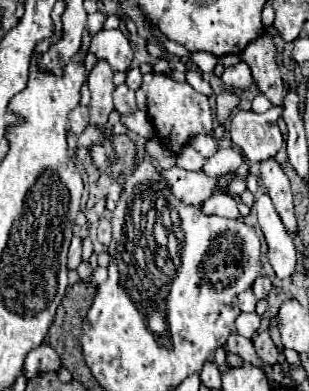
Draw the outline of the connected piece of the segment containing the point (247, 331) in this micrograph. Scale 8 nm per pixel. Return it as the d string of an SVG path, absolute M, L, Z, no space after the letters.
M239 314L237 318L237 332L249 340L253 340L257 336L257 330L261 326L261 316L259 314Z

